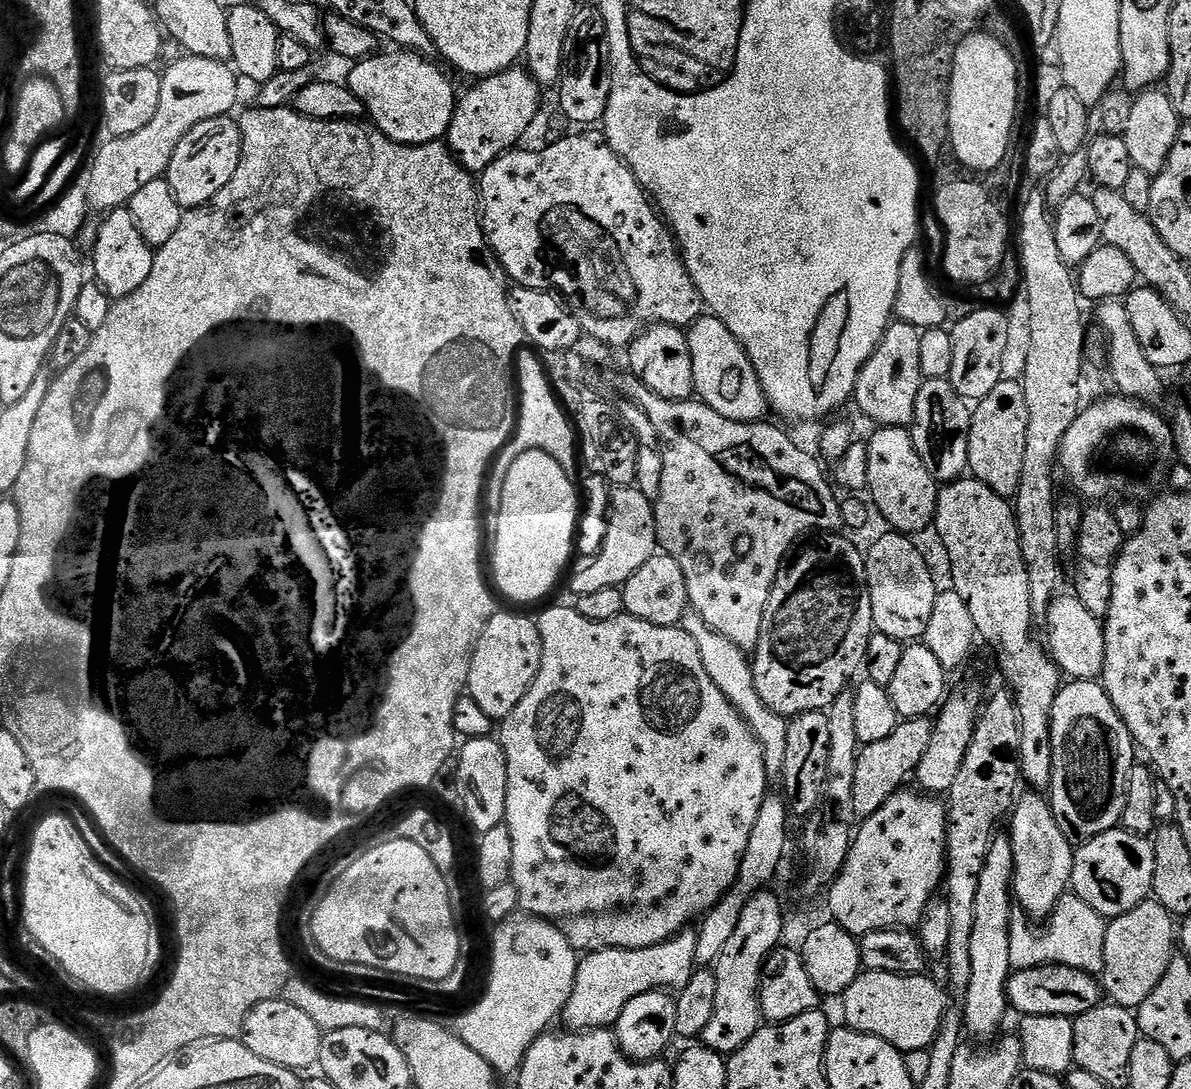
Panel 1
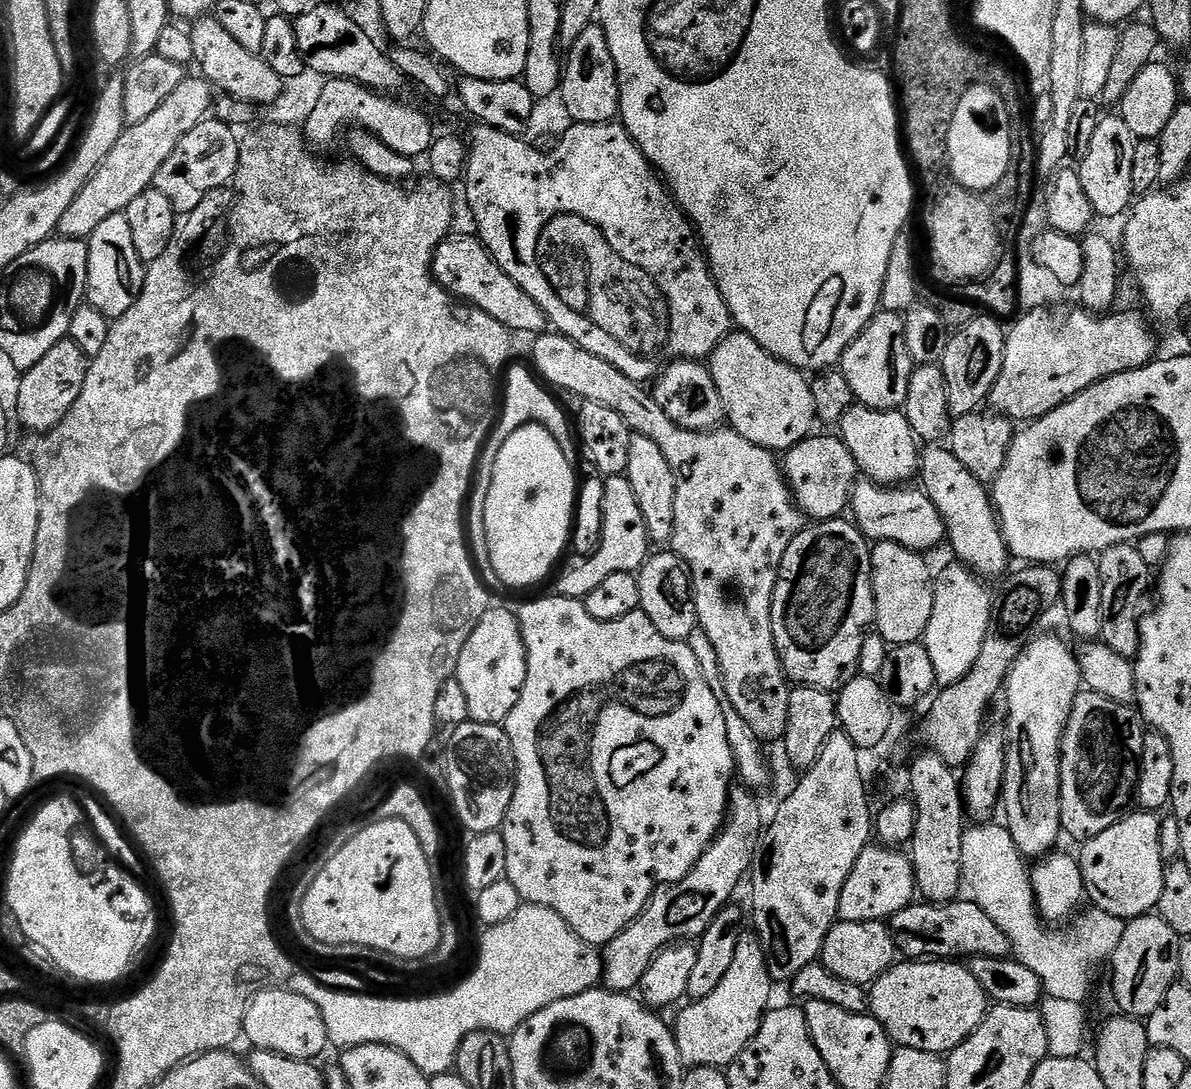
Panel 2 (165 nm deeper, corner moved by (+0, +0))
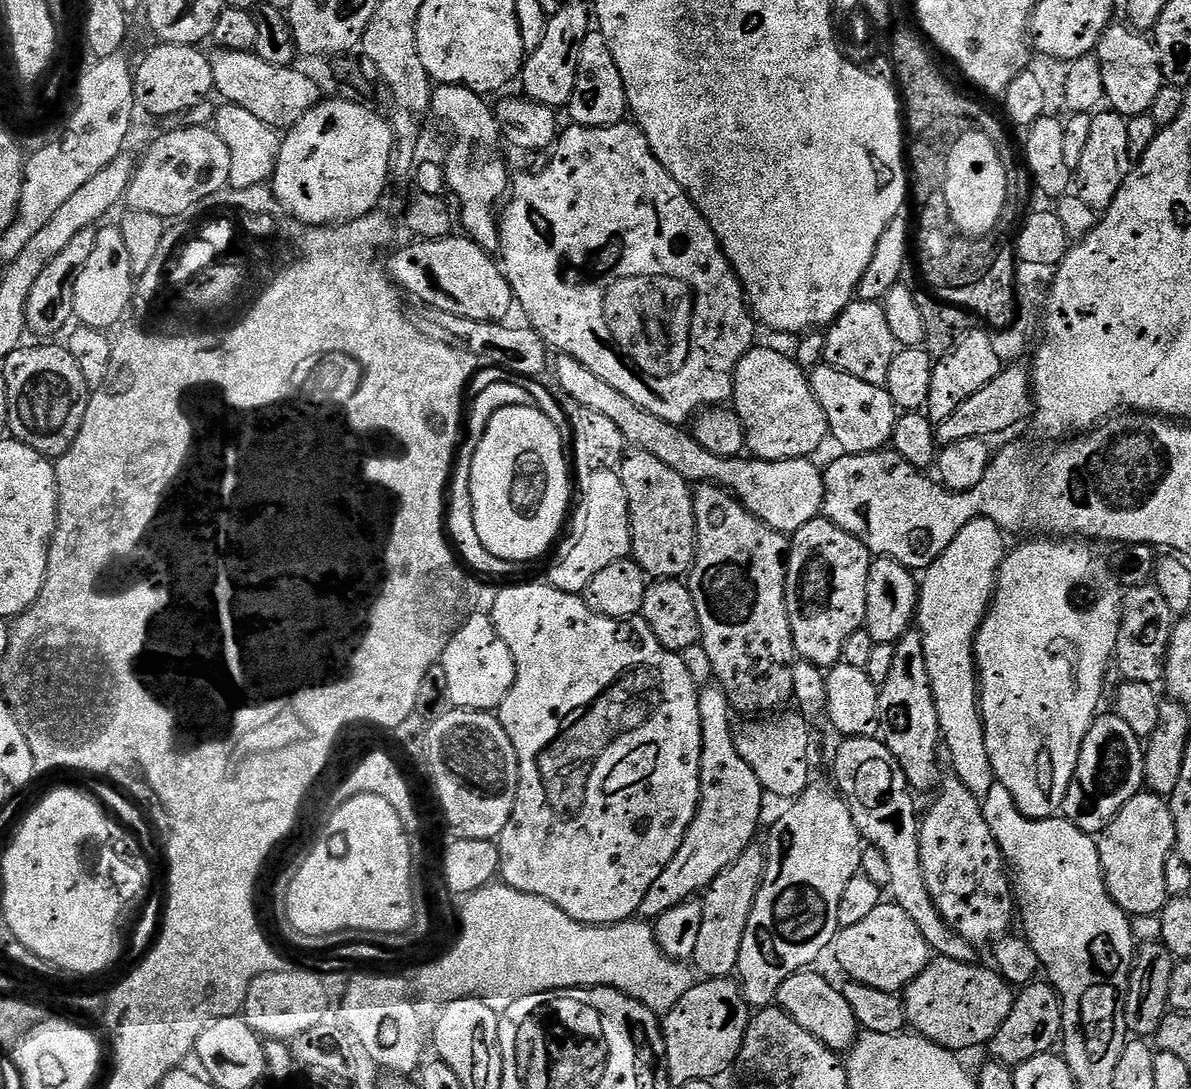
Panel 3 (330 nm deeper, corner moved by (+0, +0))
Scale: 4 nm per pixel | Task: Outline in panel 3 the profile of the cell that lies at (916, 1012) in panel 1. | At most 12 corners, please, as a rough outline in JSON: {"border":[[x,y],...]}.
{"border":[[945,956],[902,993],[911,1027],[957,1054],[987,1046],[1016,992]]}

